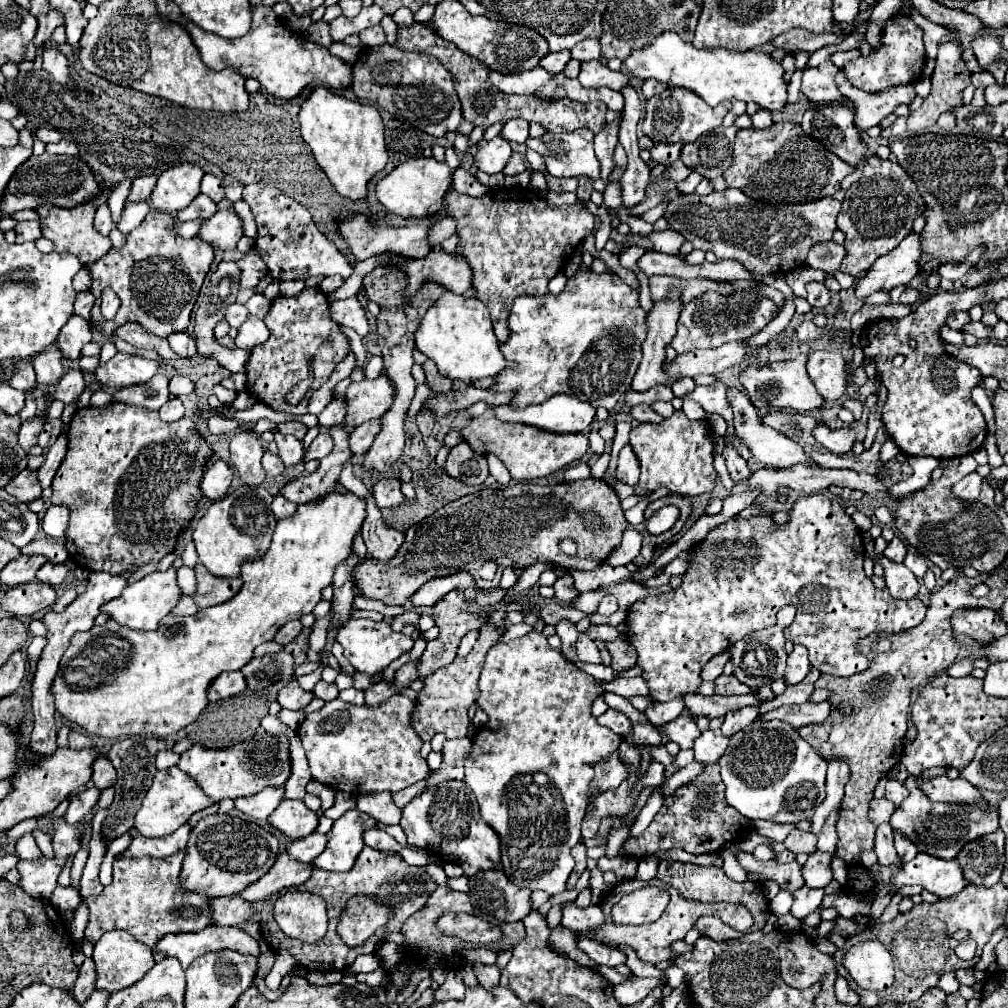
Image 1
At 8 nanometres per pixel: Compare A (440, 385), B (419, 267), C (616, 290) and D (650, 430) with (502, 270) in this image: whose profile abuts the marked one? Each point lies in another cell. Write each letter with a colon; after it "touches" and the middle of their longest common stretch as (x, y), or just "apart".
A: apart
B: touches (468, 266)
C: touches (511, 308)
D: apart

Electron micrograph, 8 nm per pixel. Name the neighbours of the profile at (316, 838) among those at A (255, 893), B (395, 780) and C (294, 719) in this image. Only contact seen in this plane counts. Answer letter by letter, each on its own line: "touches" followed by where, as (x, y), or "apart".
A: touches (296, 859)
B: apart
C: apart

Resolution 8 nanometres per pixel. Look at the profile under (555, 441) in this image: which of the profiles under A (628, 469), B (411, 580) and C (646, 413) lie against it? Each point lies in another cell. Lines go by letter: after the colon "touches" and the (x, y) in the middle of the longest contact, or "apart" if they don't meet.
A: apart
B: touches (521, 481)
C: apart

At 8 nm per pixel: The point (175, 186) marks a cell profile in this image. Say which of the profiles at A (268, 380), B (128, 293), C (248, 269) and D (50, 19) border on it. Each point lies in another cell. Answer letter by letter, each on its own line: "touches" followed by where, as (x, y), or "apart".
A: apart
B: touches (163, 211)
C: apart
D: apart

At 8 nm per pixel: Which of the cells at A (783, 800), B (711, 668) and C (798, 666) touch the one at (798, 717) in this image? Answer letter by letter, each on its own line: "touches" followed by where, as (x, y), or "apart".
A: touches (780, 720)
B: apart
C: apart

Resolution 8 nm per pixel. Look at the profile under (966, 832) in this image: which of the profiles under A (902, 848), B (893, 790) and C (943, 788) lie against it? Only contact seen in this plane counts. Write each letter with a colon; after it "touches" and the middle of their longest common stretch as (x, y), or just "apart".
A: touches (908, 838)
B: touches (906, 797)
C: touches (948, 802)

